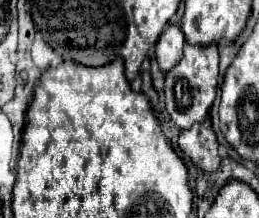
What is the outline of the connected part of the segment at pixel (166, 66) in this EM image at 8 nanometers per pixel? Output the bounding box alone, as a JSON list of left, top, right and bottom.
[156,23,186,73]

